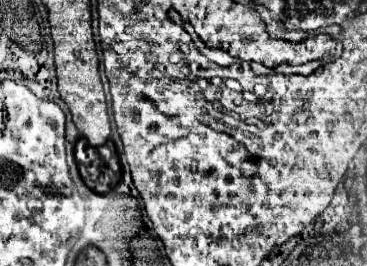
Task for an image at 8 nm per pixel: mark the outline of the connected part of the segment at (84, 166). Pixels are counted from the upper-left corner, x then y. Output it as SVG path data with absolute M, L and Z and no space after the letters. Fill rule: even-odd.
M80 137L74 153L76 153L76 163L82 175L82 181L92 191L106 193L118 183L122 167L118 165L120 159L112 141L100 147L92 147L84 137Z

